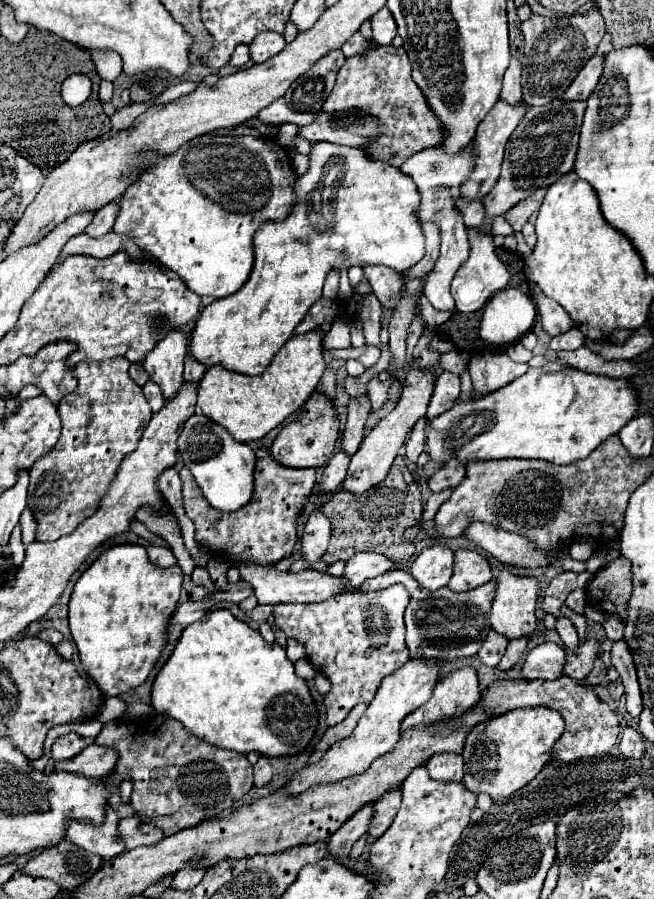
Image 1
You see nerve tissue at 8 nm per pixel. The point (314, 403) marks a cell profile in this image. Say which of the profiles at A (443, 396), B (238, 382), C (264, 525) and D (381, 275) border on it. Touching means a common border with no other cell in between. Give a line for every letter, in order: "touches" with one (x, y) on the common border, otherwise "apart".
A: apart
B: touches (309, 398)
C: touches (287, 466)
D: apart

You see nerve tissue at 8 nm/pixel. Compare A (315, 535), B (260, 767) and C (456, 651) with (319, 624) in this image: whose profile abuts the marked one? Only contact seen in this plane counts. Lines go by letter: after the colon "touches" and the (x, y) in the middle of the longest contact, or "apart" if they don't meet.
A: apart
B: apart
C: touches (404, 611)

